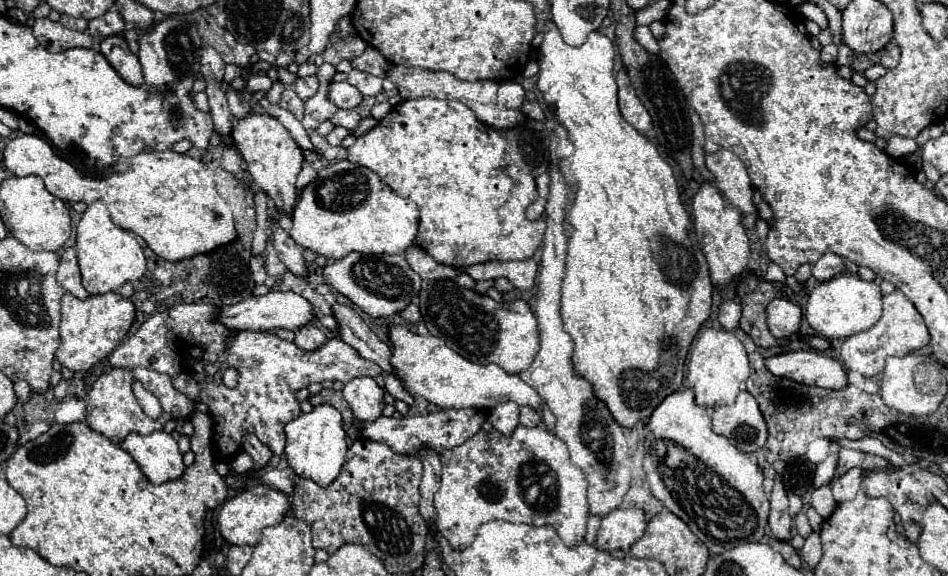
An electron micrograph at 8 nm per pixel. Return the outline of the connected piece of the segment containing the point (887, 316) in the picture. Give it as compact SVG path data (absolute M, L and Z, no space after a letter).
M894 290L892 294L884 296L884 312L878 324L872 328L852 334L844 340L842 350L840 350L840 362L848 370L856 370L862 376L878 376L884 370L884 360L886 356L906 356L908 352L920 350L930 342L928 328L920 316L920 312L914 308L908 296L904 296L900 290Z

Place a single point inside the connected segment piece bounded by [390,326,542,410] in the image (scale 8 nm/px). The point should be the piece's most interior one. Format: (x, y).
(427, 367)

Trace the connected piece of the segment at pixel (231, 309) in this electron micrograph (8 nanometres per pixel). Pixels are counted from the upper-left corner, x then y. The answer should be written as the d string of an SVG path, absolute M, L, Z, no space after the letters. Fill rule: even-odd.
M270 290L264 296L252 296L240 304L226 306L220 314L218 320L230 328L230 330L276 330L276 328L288 328L288 330L298 330L302 324L308 324L312 320L312 304L296 294L296 292L282 292L282 290Z

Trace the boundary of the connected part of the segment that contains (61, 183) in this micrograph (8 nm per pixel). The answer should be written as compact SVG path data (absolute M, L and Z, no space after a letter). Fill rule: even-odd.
M24 134L6 140L4 166L14 176L40 176L48 192L60 200L82 200L86 204L102 200L116 226L142 236L158 256L170 262L212 252L236 238L232 212L216 190L214 174L204 162L186 154L172 150L140 152L134 156L134 168L94 178L62 158L42 136Z

